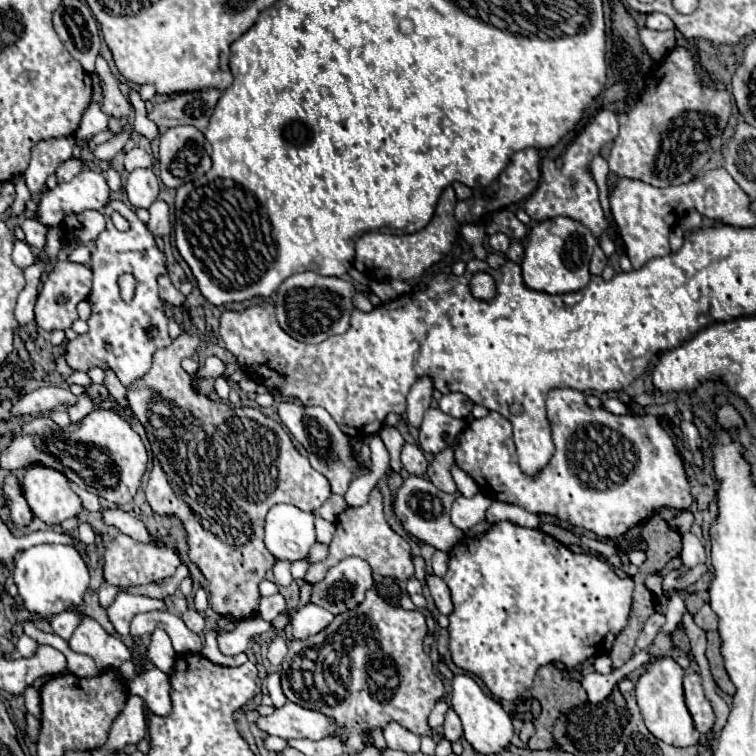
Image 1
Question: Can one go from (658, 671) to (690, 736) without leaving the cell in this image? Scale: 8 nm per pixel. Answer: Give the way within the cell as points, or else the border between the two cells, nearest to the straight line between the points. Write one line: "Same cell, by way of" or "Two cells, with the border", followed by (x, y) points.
Same cell, by way of (663, 704)

